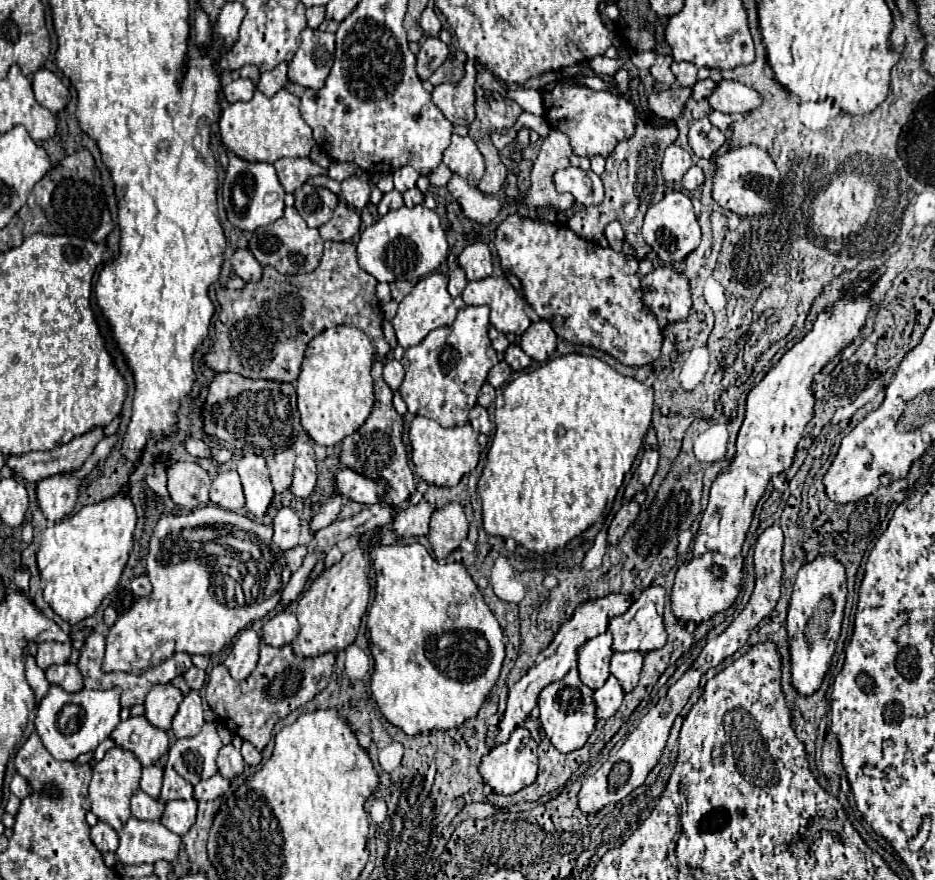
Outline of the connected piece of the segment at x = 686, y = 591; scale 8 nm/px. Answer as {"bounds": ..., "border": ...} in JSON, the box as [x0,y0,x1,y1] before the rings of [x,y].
{"bounds":[671,290,871,624],"border":[[[851,290],[843,300],[831,306],[831,312],[819,314],[813,322],[813,330],[789,352],[785,352],[777,366],[773,366],[749,392],[747,414],[737,436],[737,452],[733,462],[715,478],[691,554],[675,574],[671,610],[681,624],[701,624],[735,604],[743,580],[743,542],[751,526],[755,506],[765,494],[771,476],[781,474],[793,464],[797,442],[801,440],[807,422],[813,418],[813,376],[841,348],[857,338],[865,324],[869,306],[871,300],[867,294],[855,300]]]}

